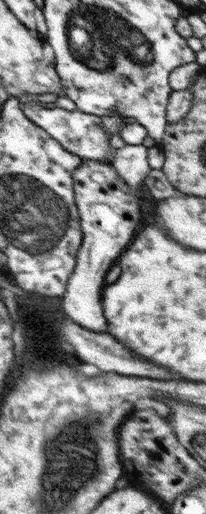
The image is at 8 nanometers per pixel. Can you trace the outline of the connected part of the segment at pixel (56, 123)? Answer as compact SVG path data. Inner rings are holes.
M38 101L26 102L20 104L20 106L26 118L34 122L34 124L37 124L40 128L43 128L52 138L56 139L68 150L68 152L76 154L80 160L110 161L114 154L116 154L116 149L110 145L108 135L106 135L106 129L104 129L100 117L85 114L78 110L68 112L68 110L59 107L47 108L42 106L42 102Z

